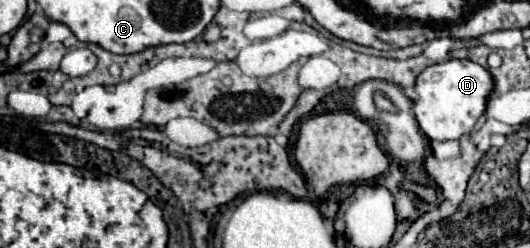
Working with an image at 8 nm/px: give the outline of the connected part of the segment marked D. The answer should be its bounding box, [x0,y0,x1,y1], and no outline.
[414,59,494,141]

